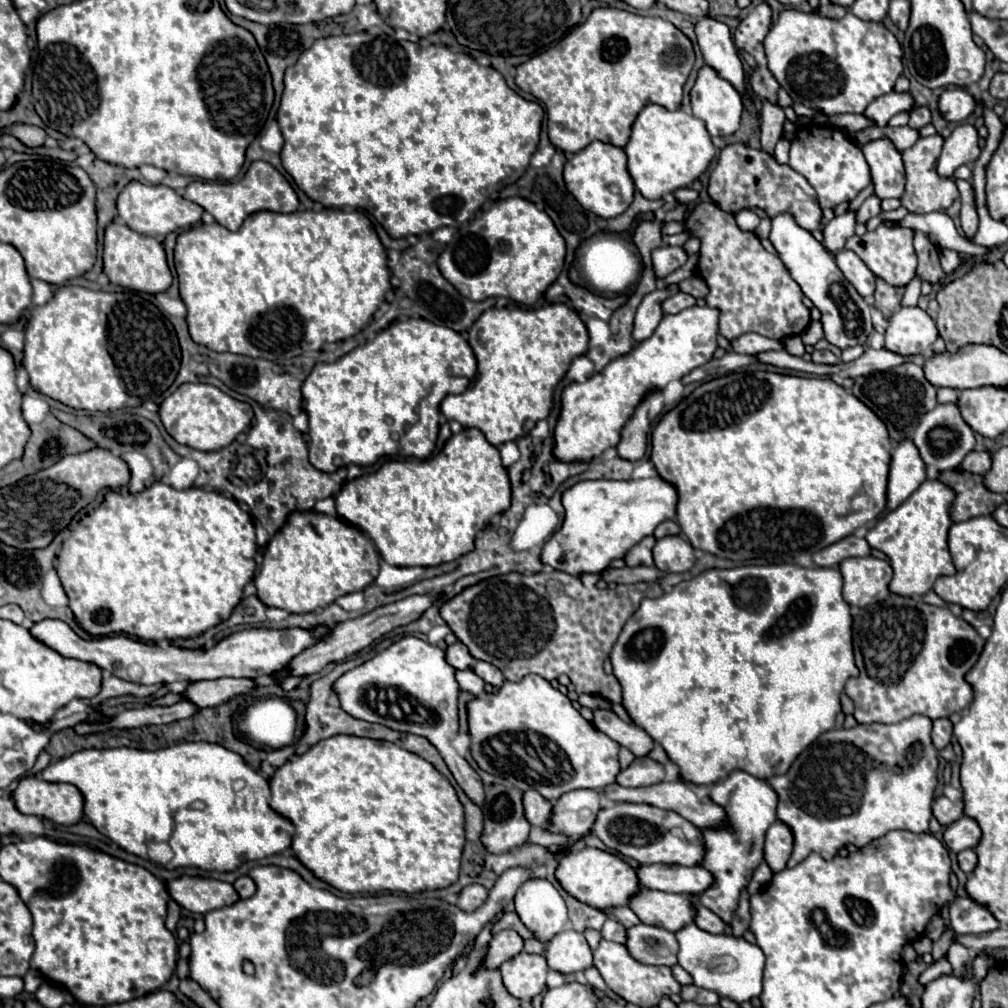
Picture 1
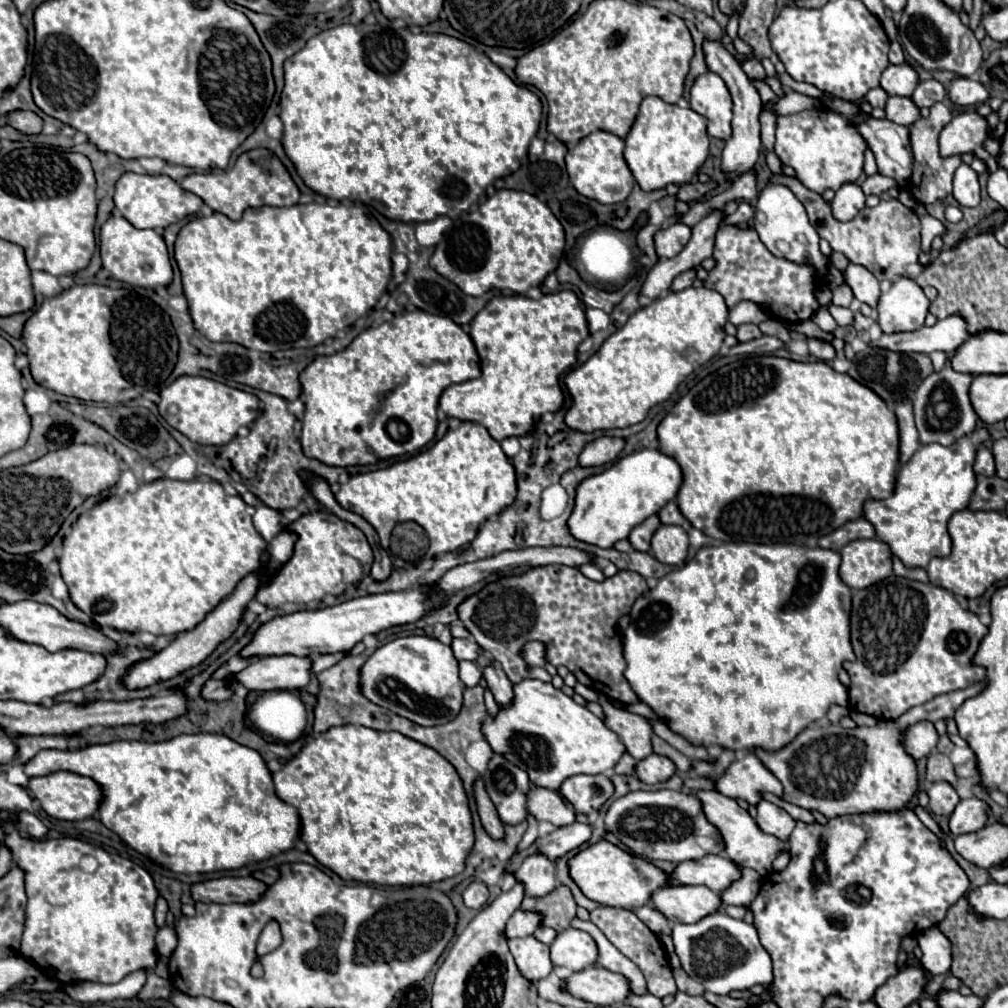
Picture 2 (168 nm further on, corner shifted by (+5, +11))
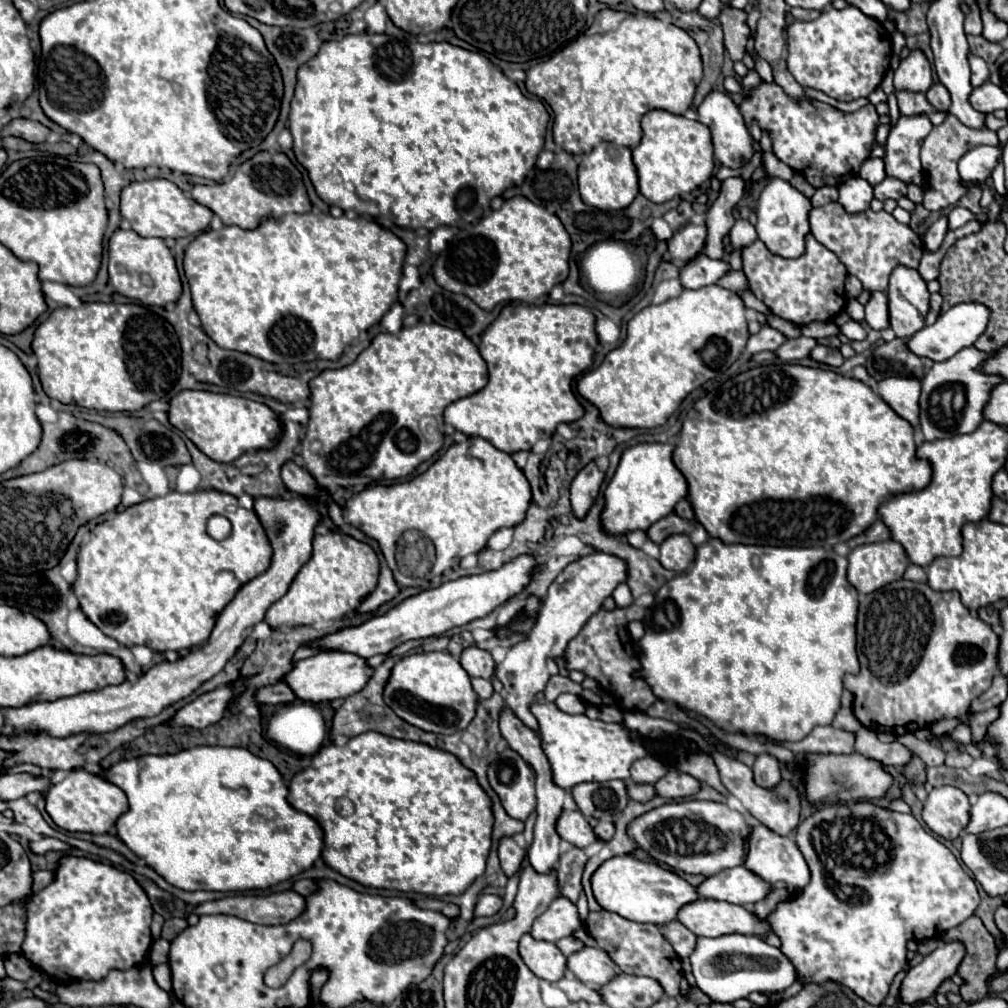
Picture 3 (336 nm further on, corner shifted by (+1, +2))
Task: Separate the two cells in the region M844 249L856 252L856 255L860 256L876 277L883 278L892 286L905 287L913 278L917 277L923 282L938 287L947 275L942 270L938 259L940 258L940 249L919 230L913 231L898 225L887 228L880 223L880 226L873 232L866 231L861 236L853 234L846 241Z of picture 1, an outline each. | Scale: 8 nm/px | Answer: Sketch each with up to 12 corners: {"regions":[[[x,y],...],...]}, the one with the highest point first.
{"regions":[[[880,226],[853,234],[856,252],[876,277],[905,287],[915,278],[913,230]],[[913,231],[915,277],[934,287],[947,274],[940,249],[927,235]]]}

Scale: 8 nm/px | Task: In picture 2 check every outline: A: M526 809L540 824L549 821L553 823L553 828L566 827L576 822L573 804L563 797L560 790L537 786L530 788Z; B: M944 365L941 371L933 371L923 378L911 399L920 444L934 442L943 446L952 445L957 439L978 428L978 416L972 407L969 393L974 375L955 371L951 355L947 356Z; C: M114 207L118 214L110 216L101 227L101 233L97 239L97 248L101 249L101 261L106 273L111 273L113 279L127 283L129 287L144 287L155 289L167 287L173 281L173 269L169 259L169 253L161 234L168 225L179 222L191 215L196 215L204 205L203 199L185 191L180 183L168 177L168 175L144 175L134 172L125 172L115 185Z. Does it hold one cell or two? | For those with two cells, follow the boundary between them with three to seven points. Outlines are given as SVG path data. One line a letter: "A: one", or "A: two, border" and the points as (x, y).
A: one
B: one
C: two, border (117, 214), (124, 216), (137, 228), (152, 228), (160, 232)

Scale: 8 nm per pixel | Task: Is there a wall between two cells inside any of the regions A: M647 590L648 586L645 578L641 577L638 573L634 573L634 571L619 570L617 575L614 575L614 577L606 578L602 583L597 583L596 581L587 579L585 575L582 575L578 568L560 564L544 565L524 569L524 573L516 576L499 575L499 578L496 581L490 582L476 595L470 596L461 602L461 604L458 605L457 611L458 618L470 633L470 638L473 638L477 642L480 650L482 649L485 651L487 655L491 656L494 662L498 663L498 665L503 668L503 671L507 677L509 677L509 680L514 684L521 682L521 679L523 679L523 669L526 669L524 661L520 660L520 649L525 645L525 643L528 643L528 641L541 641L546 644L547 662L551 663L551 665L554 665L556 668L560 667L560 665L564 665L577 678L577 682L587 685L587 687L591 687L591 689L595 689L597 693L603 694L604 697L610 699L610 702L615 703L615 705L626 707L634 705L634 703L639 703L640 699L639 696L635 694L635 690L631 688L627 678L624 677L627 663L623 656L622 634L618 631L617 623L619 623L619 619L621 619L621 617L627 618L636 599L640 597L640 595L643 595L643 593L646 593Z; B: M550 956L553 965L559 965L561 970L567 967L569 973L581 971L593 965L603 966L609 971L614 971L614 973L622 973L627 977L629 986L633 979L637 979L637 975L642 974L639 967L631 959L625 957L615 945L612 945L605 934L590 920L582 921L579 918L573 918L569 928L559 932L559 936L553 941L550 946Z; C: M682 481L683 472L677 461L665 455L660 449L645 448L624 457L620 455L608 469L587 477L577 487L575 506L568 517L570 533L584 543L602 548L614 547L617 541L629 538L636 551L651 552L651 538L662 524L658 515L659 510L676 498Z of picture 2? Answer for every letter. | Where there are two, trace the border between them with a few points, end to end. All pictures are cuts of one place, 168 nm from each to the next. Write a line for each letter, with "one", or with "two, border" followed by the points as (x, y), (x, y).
A: one
B: two, border (570, 926), (584, 930), (592, 938), (597, 948), (595, 961), (597, 964)
C: two, border (657, 514), (651, 514), (645, 518), (628, 534), (629, 537)

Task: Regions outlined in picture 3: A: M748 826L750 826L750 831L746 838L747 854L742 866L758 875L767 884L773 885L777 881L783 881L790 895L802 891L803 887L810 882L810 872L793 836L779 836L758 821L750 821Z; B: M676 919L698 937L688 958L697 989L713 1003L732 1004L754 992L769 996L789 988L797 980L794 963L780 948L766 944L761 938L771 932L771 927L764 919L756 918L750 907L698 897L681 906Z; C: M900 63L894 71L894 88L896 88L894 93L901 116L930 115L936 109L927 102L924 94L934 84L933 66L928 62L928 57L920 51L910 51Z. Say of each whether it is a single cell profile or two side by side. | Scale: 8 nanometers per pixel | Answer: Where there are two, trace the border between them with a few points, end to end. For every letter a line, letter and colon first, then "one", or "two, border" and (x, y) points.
A: one
B: two, border (698, 937), (712, 937), (733, 932), (752, 933), (760, 937)
C: two, border (896, 90), (903, 89), (923, 93)

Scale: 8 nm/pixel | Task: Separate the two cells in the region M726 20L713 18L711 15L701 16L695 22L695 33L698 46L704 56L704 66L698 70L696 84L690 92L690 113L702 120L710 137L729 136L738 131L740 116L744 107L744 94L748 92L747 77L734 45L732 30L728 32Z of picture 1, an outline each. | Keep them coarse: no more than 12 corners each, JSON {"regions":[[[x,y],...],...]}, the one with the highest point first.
{"regions":[[[726,20],[695,22],[704,63],[748,92],[747,77]],[[708,64],[698,70],[689,112],[710,137],[737,132],[745,102]]]}

